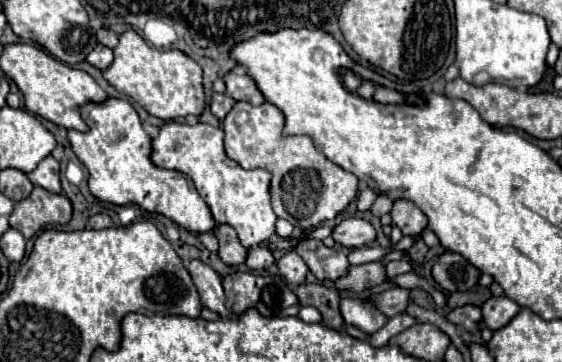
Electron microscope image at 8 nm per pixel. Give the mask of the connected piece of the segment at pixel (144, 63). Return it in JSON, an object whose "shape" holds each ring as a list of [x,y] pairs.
{"shape":[[[126,30],[124,34],[120,34],[118,46],[114,48],[114,60],[102,74],[118,92],[130,96],[148,114],[166,122],[184,118],[188,114],[200,116],[206,106],[202,88],[202,68],[190,56],[176,48],[156,50],[134,30]]]}

